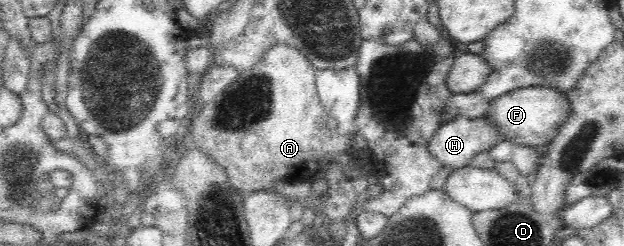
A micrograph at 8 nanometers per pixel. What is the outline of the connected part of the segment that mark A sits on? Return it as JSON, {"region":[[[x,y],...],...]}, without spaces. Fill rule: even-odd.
{"region":[[[276,44],[272,46],[271,49],[266,52],[263,59],[256,64],[251,70],[241,72],[240,77],[236,78],[235,82],[230,84],[230,87],[221,95],[216,96],[213,100],[214,104],[208,103],[204,104],[202,108],[198,108],[196,114],[194,114],[194,120],[192,120],[192,128],[186,131],[186,134],[192,134],[190,138],[190,144],[196,148],[204,150],[212,160],[216,161],[219,165],[222,165],[226,169],[226,174],[228,175],[228,180],[232,187],[243,193],[248,192],[260,192],[260,190],[269,190],[271,184],[276,181],[304,181],[313,180],[316,175],[321,171],[324,164],[329,163],[329,160],[336,158],[338,155],[346,153],[346,150],[353,144],[352,140],[348,137],[342,137],[331,122],[328,115],[326,115],[325,109],[320,103],[318,92],[316,89],[316,84],[314,84],[314,68],[312,64],[304,58],[298,49],[288,46],[287,44]]]}

